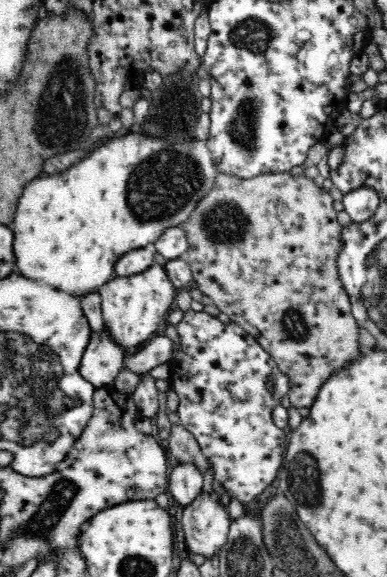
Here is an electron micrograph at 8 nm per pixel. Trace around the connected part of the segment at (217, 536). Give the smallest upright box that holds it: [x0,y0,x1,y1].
[182,490,232,560]

